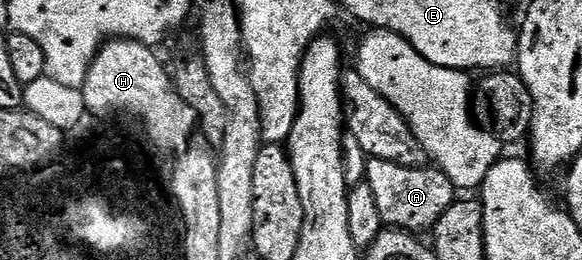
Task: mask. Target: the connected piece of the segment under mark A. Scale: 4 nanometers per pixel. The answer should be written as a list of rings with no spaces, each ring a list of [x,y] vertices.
[[[378,161],[372,167],[371,178],[373,176],[373,180],[371,180],[371,186],[377,193],[381,211],[384,214],[384,221],[390,227],[400,228],[410,232],[422,232],[421,230],[425,229],[425,231],[428,231],[437,225],[437,221],[441,219],[443,212],[447,212],[447,208],[453,205],[455,201],[455,187],[452,180],[440,168],[429,169],[420,166],[394,165],[392,162],[387,161]]]

